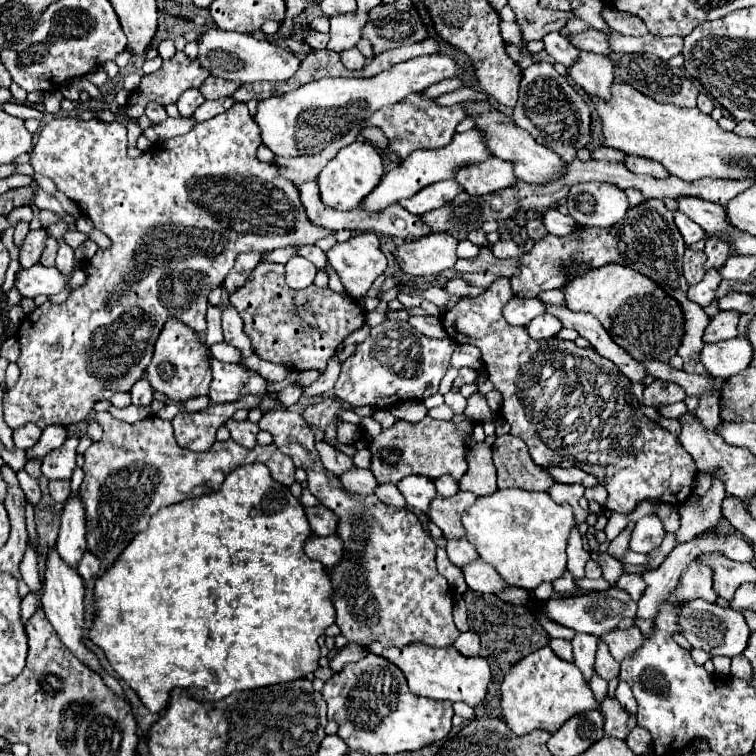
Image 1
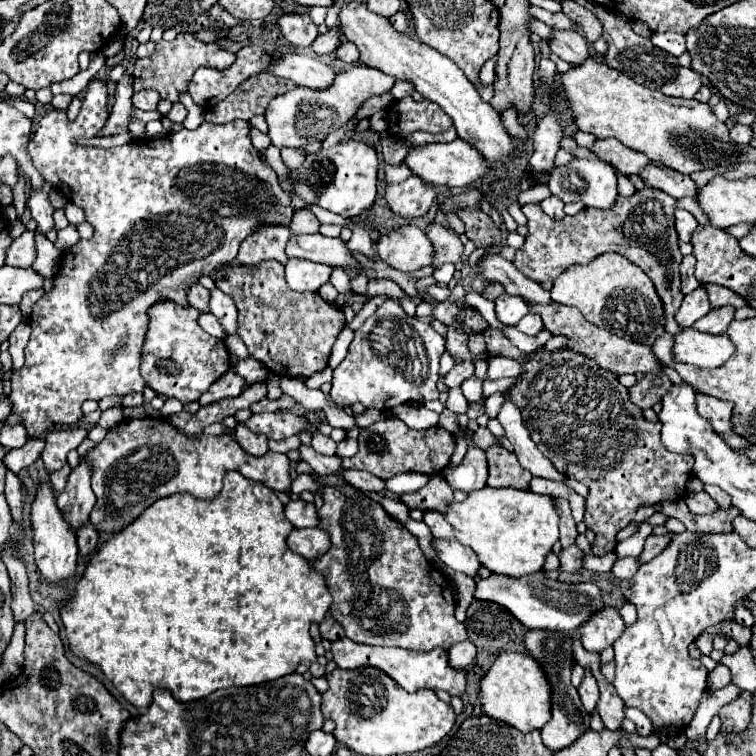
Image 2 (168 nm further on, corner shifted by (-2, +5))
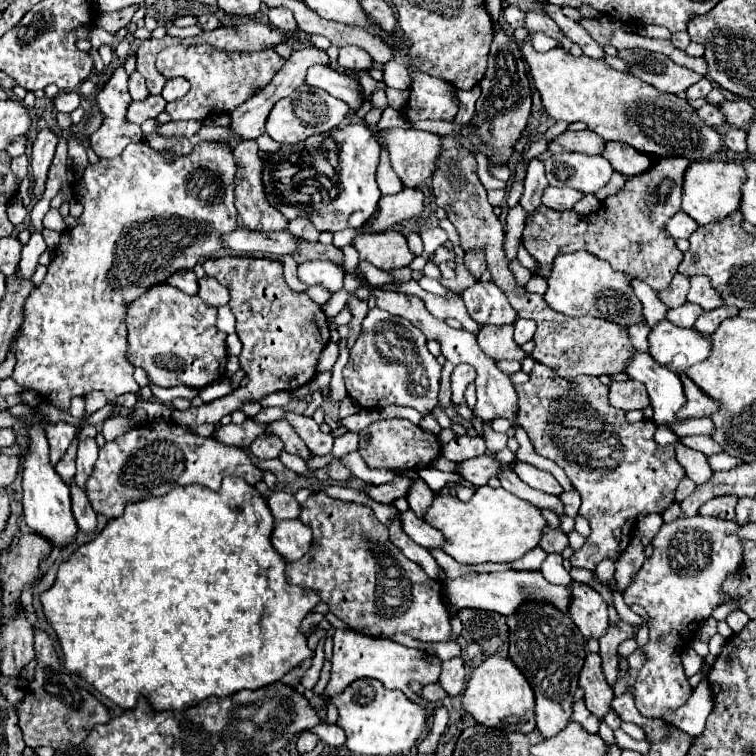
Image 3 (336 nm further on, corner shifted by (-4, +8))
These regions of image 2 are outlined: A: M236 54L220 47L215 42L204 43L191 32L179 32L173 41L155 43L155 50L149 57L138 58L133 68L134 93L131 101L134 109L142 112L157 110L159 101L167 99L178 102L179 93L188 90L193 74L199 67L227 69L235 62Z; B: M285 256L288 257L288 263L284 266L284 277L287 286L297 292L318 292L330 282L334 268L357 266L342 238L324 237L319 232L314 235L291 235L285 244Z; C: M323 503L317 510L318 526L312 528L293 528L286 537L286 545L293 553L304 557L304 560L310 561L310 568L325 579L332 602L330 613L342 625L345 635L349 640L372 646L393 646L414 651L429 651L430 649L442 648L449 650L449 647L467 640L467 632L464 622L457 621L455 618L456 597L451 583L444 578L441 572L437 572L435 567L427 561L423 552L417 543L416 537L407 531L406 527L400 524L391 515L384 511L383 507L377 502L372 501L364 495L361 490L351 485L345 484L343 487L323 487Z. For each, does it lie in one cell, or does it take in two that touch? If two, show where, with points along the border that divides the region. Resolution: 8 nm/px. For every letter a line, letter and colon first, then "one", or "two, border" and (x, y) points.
A: two, border (134, 92), (136, 90), (152, 88), (160, 99)
B: two, border (288, 258), (308, 259), (334, 267)
C: two, border (317, 526), (322, 528), (328, 535), (329, 547), (323, 554), (310, 562)

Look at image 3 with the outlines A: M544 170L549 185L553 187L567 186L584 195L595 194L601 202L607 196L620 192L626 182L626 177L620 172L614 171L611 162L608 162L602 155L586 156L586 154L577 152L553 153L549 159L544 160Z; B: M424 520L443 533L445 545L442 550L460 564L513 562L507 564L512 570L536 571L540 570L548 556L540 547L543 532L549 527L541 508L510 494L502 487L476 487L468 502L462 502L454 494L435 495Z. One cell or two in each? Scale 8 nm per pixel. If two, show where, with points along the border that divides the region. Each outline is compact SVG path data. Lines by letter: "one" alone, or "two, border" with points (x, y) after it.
A: two, border (614, 171), (604, 187), (596, 194)
B: two, border (539, 546), (537, 545), (523, 557), (513, 562)

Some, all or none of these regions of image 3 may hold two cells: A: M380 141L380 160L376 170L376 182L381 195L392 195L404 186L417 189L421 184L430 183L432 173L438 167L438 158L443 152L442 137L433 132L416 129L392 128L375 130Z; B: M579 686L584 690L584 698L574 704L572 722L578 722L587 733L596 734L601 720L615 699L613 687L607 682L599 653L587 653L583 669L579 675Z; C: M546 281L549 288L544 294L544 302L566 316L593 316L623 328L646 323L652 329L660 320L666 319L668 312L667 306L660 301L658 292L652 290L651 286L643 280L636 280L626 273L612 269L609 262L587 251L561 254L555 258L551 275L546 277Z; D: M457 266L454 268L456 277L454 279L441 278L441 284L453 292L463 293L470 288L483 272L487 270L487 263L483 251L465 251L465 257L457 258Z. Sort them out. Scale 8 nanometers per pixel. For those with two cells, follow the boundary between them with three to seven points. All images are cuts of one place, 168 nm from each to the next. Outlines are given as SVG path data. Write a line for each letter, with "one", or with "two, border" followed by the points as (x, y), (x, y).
A: two, border (381, 144), (387, 149), (392, 170), (404, 185)
B: two, border (584, 698), (586, 707), (601, 719)
C: two, border (634, 279), (631, 282), (632, 290), (640, 301), (641, 313), (646, 322)
D: two, border (463, 258), (464, 265), (478, 278)

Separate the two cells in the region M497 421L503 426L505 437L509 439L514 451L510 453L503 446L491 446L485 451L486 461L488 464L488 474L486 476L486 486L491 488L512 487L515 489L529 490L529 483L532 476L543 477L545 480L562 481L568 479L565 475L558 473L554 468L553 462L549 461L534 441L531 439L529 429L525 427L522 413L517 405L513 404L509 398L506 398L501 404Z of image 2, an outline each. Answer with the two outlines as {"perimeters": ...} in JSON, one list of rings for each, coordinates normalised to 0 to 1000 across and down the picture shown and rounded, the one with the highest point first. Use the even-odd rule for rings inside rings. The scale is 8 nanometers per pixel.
{"perimeters":[[[[669,526],[663,534],[657,557],[665,563],[668,578],[673,581],[679,590],[679,601],[692,620],[700,623],[702,630],[718,631],[721,635],[743,636],[751,634],[747,628],[738,626],[733,619],[731,611],[726,610],[706,583],[702,581],[700,567],[694,565],[690,546],[684,536]]],[[[649,590],[642,597],[642,602],[646,614],[643,643],[700,648],[702,626],[689,618],[679,598],[675,599],[665,590]]]]}

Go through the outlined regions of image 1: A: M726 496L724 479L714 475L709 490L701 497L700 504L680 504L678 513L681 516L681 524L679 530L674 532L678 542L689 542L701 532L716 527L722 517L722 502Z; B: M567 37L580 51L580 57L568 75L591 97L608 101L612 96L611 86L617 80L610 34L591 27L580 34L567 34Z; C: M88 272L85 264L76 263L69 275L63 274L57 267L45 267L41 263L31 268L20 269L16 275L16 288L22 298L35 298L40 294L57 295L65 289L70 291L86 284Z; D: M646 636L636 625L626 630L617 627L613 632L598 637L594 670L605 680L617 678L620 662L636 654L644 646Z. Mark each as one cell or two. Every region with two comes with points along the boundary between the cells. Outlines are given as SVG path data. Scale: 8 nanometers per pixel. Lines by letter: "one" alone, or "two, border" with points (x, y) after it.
A: one
B: two, border (580, 51), (584, 49), (612, 56)
C: one
D: two, border (601, 637), (610, 653), (619, 662)

